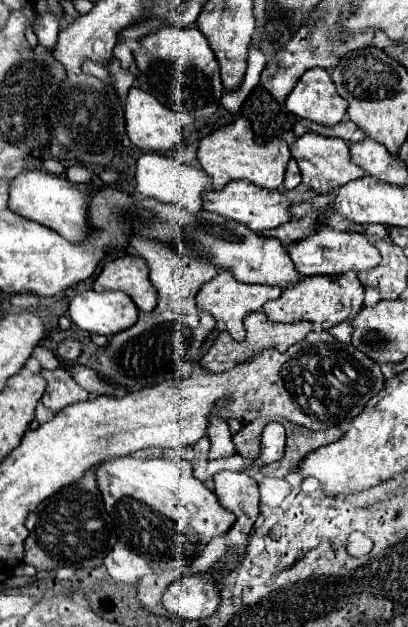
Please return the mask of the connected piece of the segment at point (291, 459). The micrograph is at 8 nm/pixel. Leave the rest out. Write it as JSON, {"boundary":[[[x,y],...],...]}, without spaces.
{"boundary":[[[282,421],[284,429],[286,429],[286,449],[284,449],[284,457],[272,465],[250,465],[244,473],[250,475],[252,479],[256,479],[258,483],[266,477],[286,477],[292,469],[296,469],[296,465],[312,451],[318,449],[322,445],[328,445],[332,441],[336,441],[340,437],[340,429],[338,427],[330,427],[324,431],[308,431],[308,429],[296,429],[294,425],[288,425],[286,421]]]}

